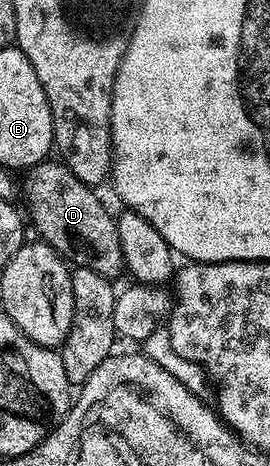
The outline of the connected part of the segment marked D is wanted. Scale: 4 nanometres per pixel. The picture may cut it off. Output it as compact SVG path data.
M62 161L39 162L21 178L21 198L27 201L31 222L40 239L53 247L72 267L93 268L101 276L115 280L124 273L123 253L117 236L117 221L103 207L96 191L87 186Z

